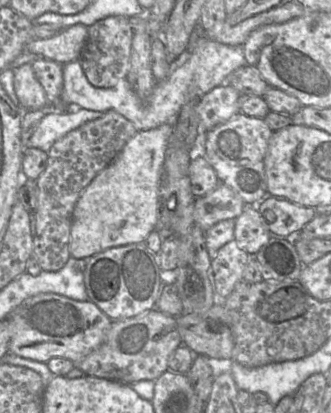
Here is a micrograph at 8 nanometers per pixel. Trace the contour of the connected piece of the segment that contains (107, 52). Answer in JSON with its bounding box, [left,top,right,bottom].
[78,16,133,88]

